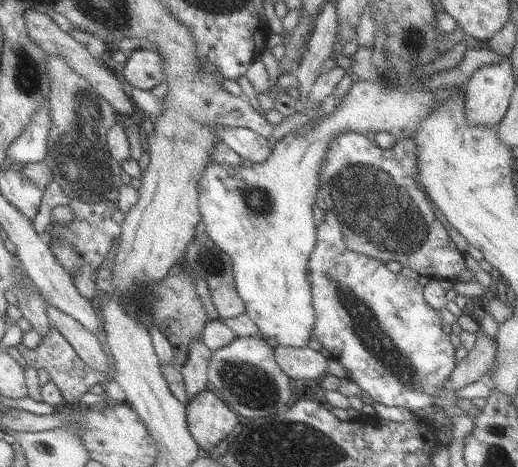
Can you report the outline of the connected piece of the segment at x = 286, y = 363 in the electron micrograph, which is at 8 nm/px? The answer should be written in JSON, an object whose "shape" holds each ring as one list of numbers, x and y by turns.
{"shape":[[307,346,273,347,273,359,287,378,301,383,318,382,325,374,327,358]]}

